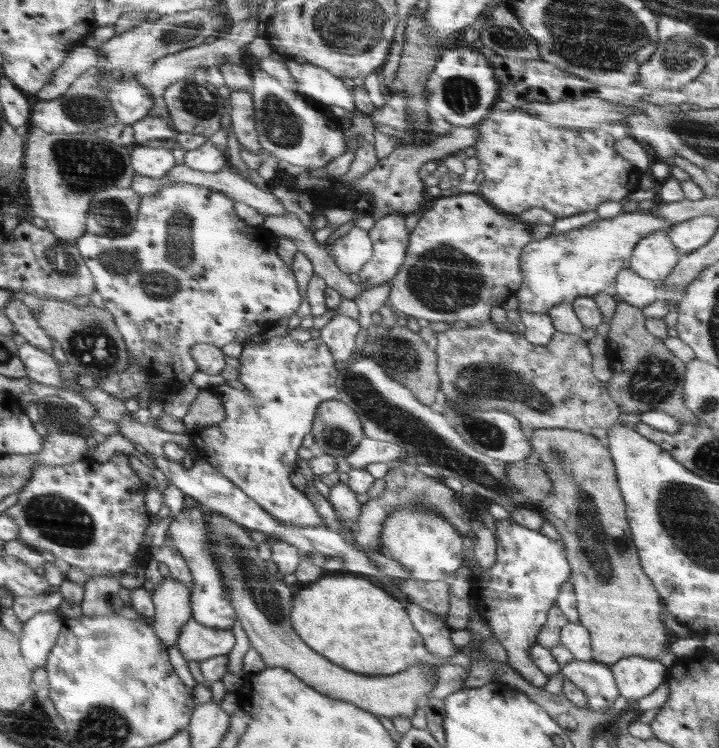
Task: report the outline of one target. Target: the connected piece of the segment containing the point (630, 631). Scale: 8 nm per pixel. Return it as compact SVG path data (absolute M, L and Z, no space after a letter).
M566 428L537 429L529 434L528 439L552 483L552 492L538 502L539 514L558 530L564 541L571 568L569 581L577 598L579 623L589 630L591 636L591 660L611 665L627 656L658 658L666 652L668 642L666 626L660 622L660 596L640 568L624 499L617 483L615 464L608 447L591 434Z

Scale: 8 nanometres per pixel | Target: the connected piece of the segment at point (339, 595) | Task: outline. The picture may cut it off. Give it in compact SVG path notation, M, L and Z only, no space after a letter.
M328 573L322 574L318 580L306 583L304 588L295 590L293 597L293 607L290 613L291 625L296 634L304 641L314 652L320 652L324 658L330 662L358 672L364 675L388 676L398 674L414 665L432 665L443 666L444 664L459 665L465 669L471 667L470 657L459 651L452 658L440 658L430 654L424 646L422 636L416 632L413 624L410 622L409 613L405 604L394 600L391 595L381 589L374 582L368 582L358 576L328 576Z

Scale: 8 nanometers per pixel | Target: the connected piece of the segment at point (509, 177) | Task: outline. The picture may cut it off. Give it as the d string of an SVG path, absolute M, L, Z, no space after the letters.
M492 108L484 120L475 127L479 128L479 138L476 137L472 148L476 150L476 158L480 163L479 170L484 172L485 176L480 185L480 195L496 208L514 217L528 208L538 206L548 210L557 219L564 218L596 210L599 204L607 200L620 201L640 189L642 170L616 152L616 140L606 127L576 130L564 126L550 126L544 120L530 116L526 112L506 112L498 108Z

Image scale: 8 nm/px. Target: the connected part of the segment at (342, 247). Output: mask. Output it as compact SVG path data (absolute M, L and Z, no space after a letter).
M351 228L346 235L334 241L330 256L334 259L336 266L346 275L357 273L372 256L373 244L368 236L367 228Z

